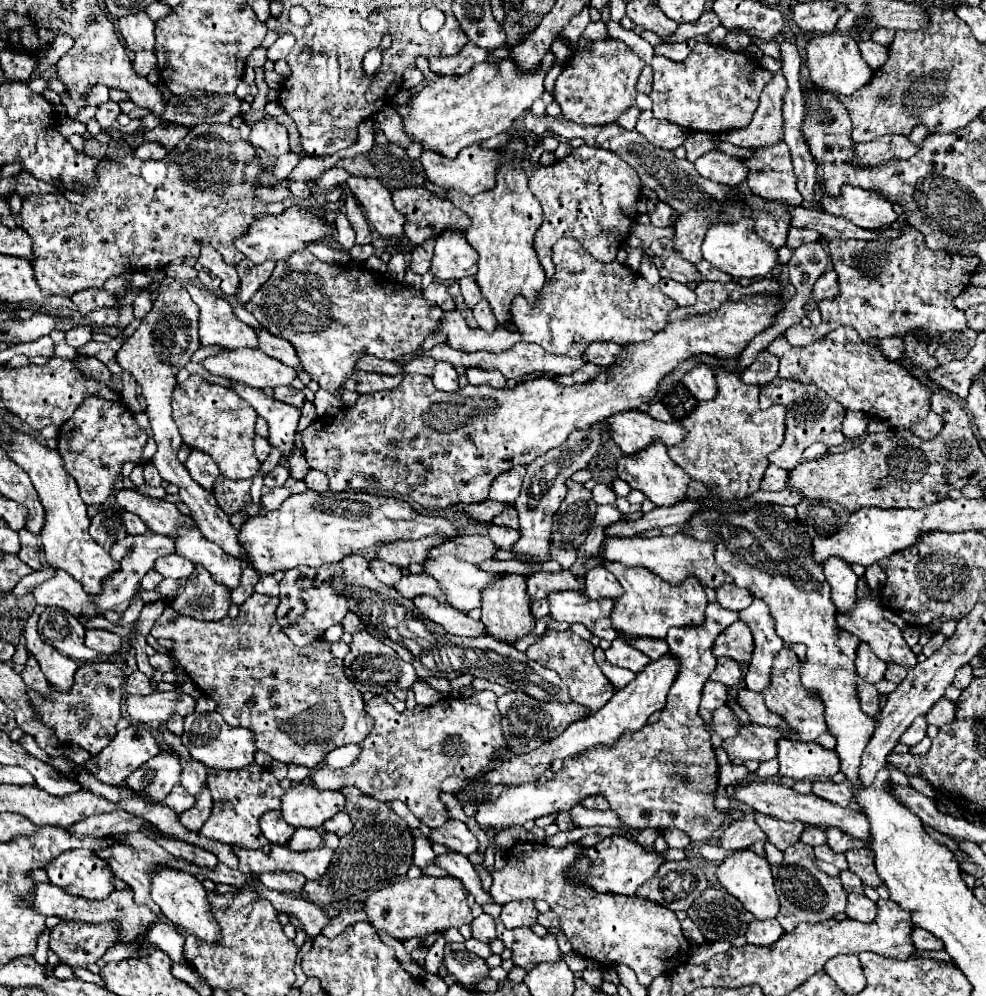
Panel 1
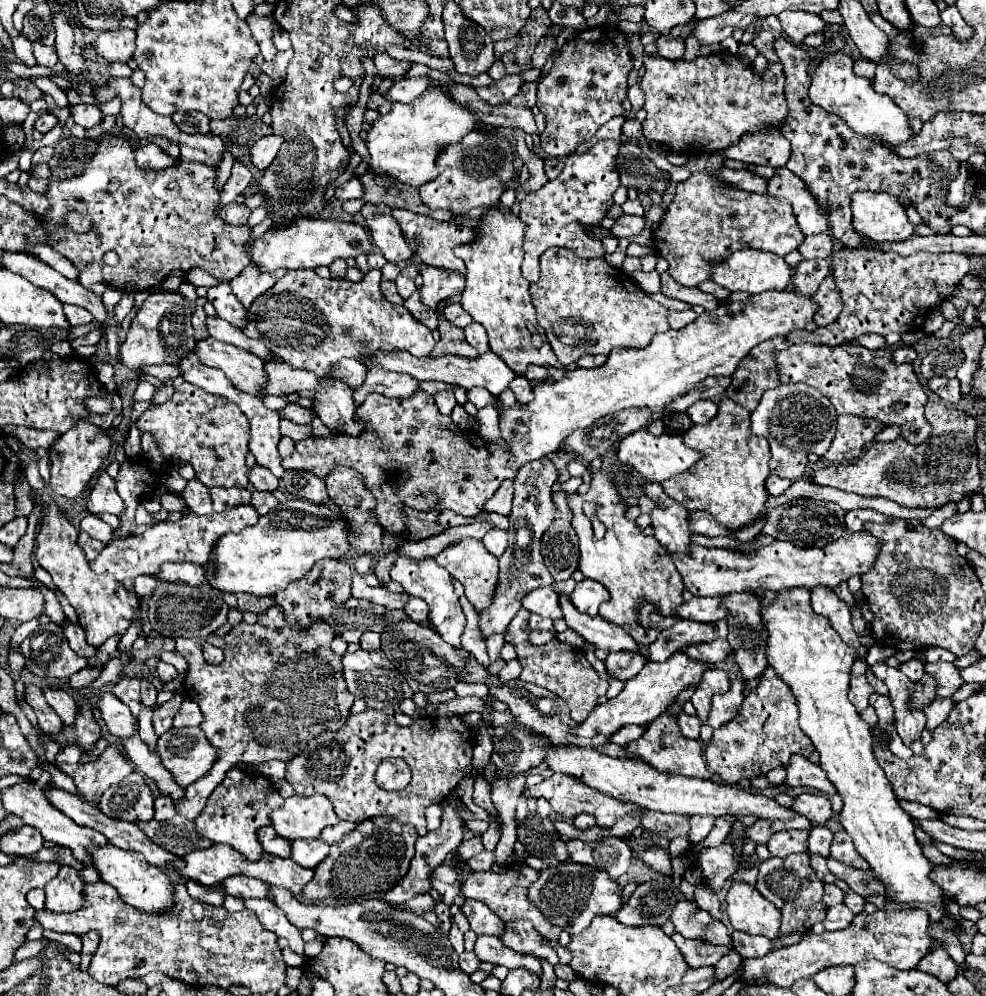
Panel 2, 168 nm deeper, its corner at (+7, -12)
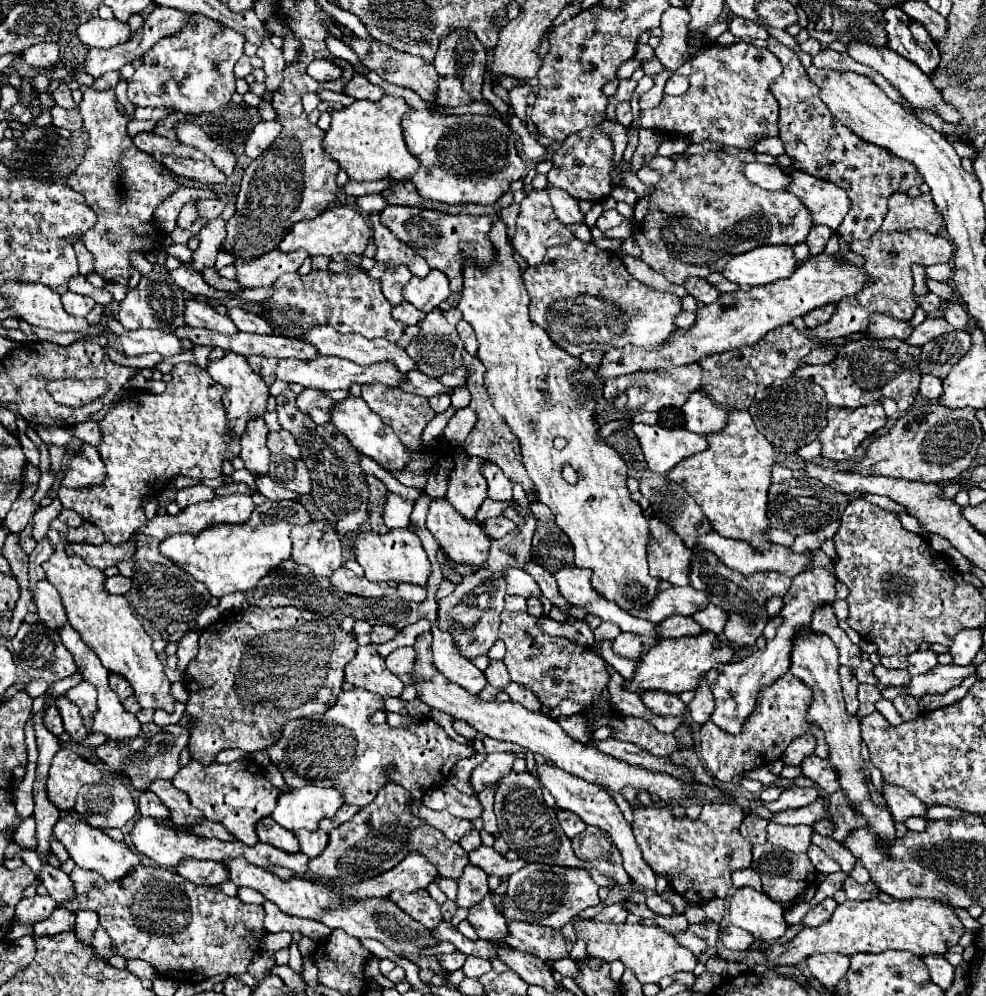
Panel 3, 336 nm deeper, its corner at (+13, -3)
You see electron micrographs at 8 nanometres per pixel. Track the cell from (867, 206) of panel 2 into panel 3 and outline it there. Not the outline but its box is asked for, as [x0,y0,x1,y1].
[881,193,943,233]

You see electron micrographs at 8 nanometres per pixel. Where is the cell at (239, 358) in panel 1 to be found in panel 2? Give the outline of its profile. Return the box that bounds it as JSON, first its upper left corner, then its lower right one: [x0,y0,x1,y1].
[259,360,317,396]

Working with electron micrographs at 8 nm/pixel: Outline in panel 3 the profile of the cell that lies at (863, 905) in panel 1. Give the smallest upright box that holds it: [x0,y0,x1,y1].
[801,897,837,927]

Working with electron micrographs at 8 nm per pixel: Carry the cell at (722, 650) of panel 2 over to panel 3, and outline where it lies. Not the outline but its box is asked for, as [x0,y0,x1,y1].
[657,615,703,639]

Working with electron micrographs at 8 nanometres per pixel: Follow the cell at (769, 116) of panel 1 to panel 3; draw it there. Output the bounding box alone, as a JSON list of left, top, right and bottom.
[753,137,785,157]

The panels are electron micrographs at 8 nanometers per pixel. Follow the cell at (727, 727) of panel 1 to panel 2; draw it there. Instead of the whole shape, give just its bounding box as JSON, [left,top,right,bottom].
[677,712,701,740]

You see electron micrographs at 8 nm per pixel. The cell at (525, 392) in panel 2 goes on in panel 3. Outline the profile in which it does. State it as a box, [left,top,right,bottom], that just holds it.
[457,219,659,611]

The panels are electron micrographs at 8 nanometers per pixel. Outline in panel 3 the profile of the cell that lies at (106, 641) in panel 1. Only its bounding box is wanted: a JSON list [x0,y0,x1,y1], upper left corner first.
[33,579,67,627]

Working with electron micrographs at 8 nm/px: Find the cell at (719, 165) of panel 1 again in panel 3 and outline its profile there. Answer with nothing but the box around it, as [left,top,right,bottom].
[747,163,791,191]

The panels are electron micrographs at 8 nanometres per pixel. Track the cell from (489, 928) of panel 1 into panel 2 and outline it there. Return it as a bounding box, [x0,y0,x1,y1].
[473,936,541,974]

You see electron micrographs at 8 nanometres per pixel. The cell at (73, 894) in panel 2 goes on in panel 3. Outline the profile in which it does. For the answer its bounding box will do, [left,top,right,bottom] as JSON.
[15,895,57,925]

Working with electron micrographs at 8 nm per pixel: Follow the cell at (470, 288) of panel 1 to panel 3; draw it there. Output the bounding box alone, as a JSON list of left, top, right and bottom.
[405,309,463,377]

